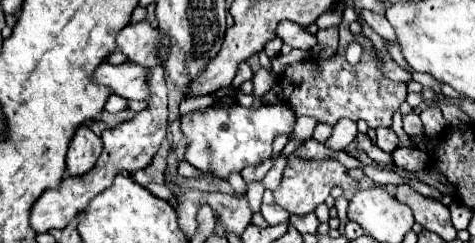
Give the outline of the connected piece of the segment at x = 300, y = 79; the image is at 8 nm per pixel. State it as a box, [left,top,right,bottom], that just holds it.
[281,36,407,128]

